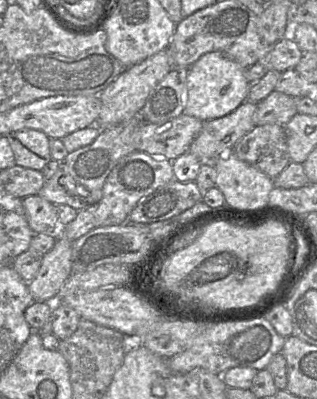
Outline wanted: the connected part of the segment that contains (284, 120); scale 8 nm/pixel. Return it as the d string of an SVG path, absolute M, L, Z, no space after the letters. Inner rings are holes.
M276 90L257 103L255 126L278 124L285 126L298 113L295 98Z

